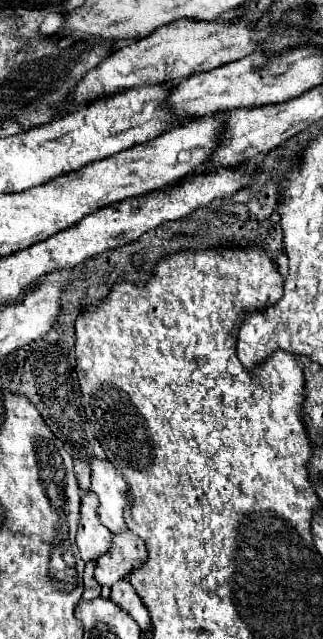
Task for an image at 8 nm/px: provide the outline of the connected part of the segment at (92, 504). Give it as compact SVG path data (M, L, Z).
M92 491L82 493L82 511L80 511L80 527L76 535L76 545L80 557L88 561L96 561L102 553L106 553L112 543L112 533L98 519L98 499Z

